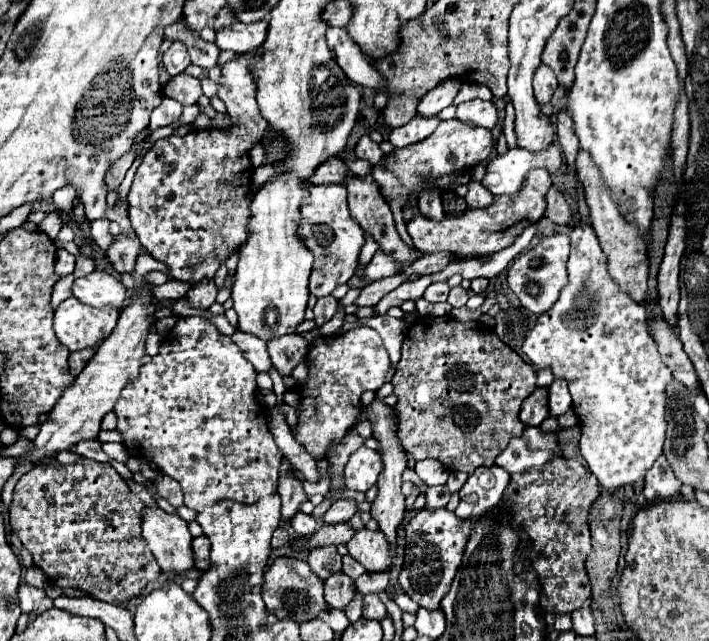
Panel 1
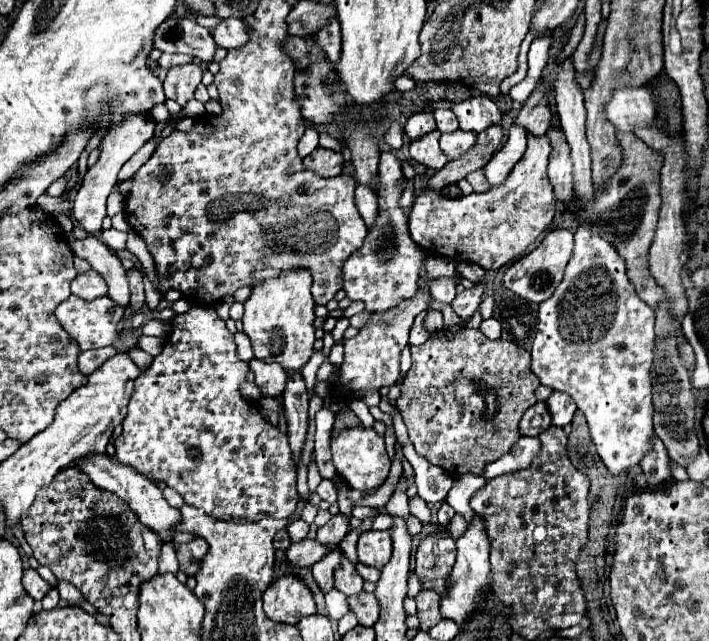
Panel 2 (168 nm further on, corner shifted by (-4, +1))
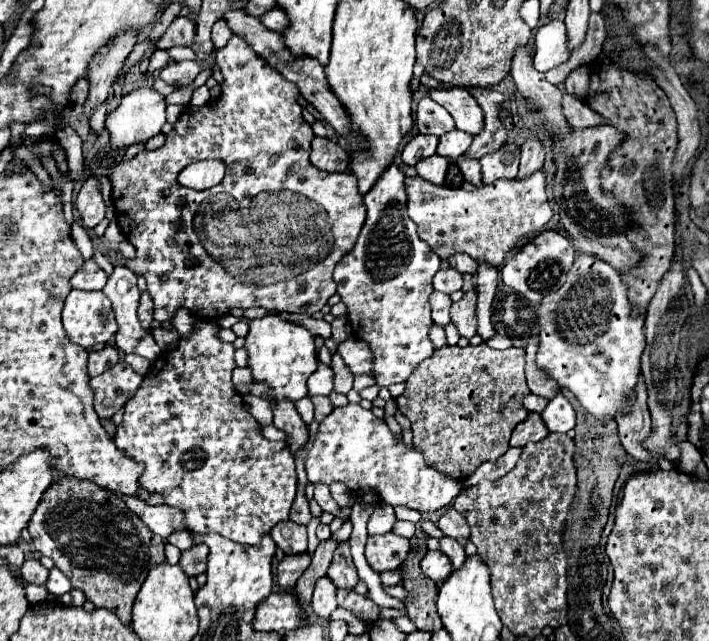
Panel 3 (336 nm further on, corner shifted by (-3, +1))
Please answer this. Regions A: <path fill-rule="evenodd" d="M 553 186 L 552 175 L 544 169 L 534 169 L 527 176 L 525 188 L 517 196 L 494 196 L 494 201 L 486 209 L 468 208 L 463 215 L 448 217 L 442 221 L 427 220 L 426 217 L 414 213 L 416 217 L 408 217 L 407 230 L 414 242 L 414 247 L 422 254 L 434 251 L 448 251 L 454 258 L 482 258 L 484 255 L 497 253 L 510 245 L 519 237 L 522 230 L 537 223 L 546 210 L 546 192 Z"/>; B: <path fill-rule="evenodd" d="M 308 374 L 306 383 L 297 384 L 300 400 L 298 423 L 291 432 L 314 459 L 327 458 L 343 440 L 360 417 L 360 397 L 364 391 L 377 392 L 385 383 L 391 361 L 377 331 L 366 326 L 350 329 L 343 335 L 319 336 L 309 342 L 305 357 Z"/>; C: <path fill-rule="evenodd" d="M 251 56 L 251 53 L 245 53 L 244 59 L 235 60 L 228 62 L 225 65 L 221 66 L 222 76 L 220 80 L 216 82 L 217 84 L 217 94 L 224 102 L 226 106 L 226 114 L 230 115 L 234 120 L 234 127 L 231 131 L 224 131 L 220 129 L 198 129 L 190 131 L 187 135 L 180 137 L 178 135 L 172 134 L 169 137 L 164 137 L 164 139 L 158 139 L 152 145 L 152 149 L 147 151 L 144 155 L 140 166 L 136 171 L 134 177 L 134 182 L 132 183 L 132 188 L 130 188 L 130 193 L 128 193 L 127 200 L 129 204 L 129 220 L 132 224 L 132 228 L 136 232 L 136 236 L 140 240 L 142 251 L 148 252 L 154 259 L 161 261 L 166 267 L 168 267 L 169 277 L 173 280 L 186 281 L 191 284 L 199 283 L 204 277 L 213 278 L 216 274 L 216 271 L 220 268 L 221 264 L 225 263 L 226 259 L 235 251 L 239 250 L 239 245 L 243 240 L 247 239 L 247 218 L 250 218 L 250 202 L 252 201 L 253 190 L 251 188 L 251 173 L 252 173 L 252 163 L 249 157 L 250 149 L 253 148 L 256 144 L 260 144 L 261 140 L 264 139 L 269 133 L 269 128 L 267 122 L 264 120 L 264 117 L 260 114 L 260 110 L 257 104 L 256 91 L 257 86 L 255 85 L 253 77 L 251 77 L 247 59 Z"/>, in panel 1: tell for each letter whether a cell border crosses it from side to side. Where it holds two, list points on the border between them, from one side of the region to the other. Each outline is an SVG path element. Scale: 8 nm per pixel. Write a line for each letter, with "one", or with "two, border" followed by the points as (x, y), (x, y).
A: one
B: one
C: one

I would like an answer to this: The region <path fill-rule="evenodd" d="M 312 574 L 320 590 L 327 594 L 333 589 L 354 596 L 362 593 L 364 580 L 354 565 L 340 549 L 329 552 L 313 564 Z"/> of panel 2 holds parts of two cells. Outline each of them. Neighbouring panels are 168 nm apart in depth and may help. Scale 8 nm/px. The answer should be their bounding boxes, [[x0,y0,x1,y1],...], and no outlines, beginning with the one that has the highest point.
[[311,549,343,594],[334,555,364,596]]

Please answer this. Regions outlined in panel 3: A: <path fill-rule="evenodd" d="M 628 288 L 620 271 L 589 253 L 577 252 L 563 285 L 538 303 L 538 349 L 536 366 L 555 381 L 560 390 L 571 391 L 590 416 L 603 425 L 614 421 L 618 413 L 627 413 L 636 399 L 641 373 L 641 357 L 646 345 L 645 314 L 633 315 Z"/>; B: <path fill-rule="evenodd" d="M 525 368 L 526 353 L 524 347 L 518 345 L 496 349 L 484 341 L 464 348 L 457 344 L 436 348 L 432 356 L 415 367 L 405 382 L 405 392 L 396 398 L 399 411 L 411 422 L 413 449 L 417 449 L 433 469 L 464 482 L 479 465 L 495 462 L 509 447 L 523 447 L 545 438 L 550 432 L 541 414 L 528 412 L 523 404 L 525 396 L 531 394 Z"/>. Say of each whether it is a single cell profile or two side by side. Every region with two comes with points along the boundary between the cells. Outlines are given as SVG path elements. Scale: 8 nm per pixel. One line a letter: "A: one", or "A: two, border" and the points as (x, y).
A: one
B: two, border (530, 412), (512, 430), (508, 442), (510, 446)

